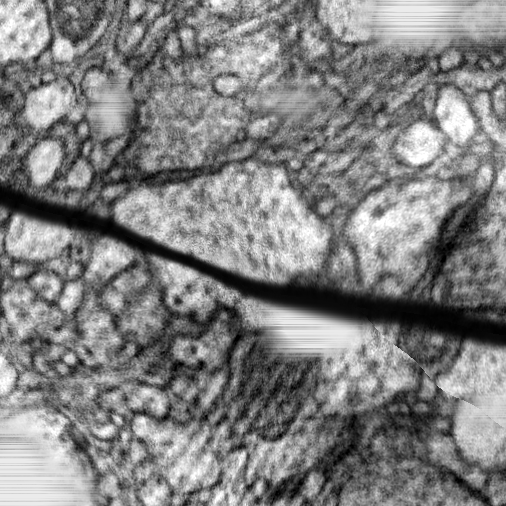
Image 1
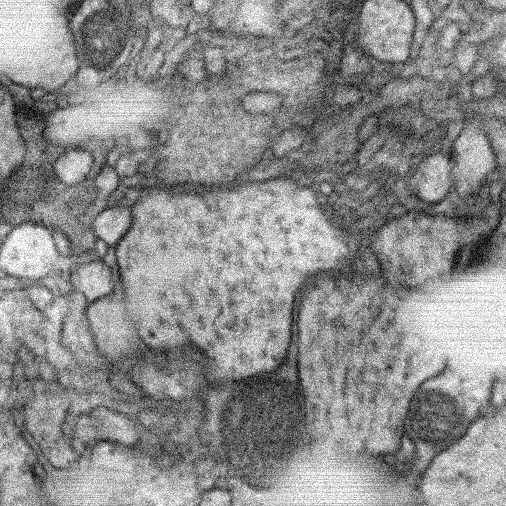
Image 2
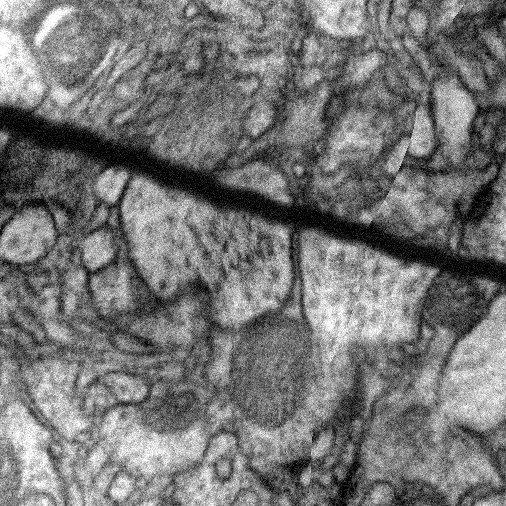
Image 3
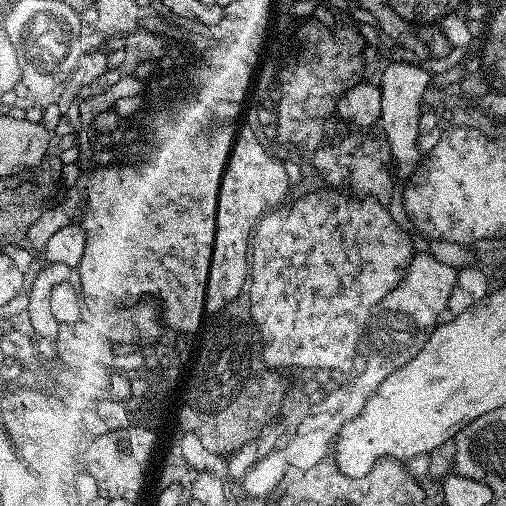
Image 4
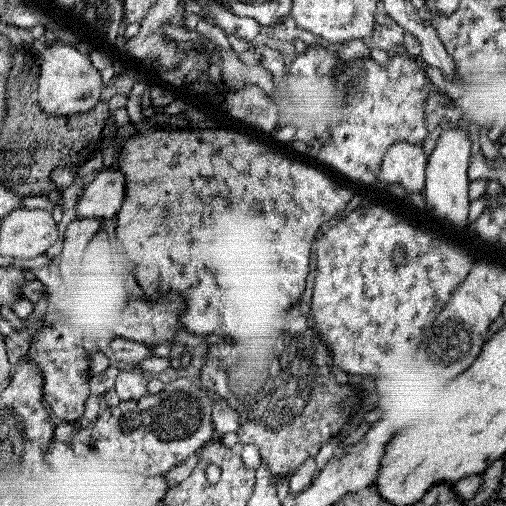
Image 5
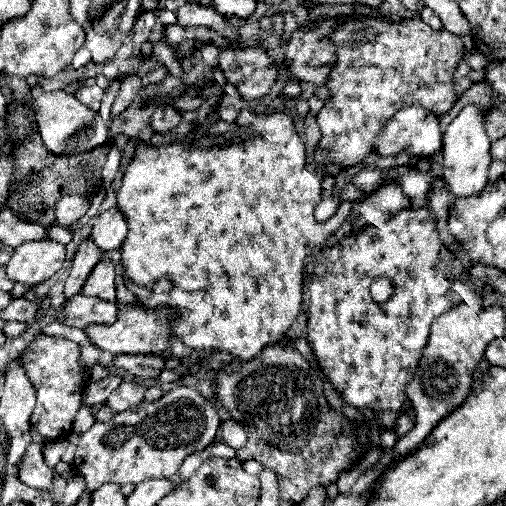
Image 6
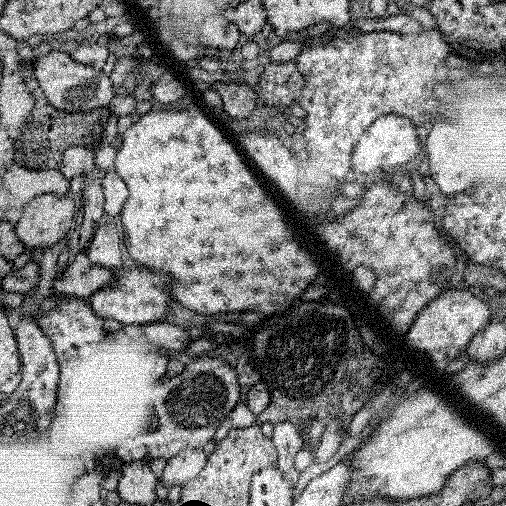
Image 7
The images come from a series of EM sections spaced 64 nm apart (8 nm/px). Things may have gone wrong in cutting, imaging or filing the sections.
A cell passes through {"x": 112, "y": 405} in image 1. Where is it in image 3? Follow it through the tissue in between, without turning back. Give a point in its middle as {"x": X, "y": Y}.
{"x": 102, "y": 399}

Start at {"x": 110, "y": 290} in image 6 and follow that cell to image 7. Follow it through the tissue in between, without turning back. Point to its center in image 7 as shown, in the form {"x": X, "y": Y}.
{"x": 104, "y": 249}

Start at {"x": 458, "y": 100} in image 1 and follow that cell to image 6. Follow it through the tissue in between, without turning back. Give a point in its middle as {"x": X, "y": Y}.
{"x": 467, "y": 158}

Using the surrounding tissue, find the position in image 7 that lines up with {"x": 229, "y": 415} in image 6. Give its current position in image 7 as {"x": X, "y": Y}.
{"x": 248, "y": 380}

